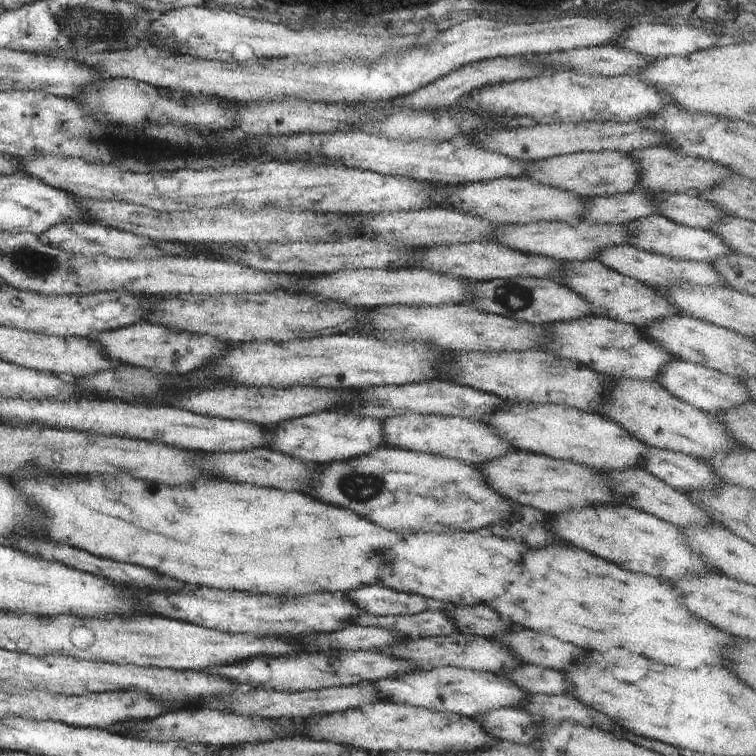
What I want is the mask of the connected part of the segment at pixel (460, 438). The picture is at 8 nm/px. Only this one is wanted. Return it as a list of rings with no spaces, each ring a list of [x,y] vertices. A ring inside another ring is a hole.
[[[404,413],[397,417],[388,417],[383,421],[383,435],[390,447],[440,455],[475,466],[485,464],[488,459],[495,459],[513,450],[511,444],[498,437],[486,423],[446,415]]]

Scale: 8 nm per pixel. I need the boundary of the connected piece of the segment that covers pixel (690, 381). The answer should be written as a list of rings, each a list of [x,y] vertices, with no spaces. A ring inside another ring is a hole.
[[[680,358],[668,361],[663,369],[660,369],[656,380],[670,394],[707,413],[718,414],[721,410],[736,405],[742,406],[743,402],[753,400],[741,379]]]

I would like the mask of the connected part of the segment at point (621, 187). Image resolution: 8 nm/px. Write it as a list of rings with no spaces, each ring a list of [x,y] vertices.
[[[603,150],[558,155],[541,161],[531,161],[526,178],[583,199],[591,199],[597,196],[614,196],[632,192],[639,185],[639,175],[639,164],[631,155]]]

